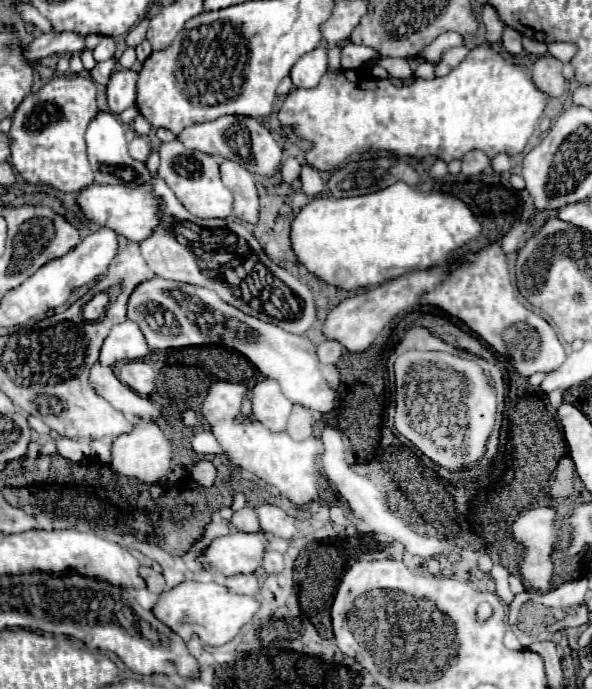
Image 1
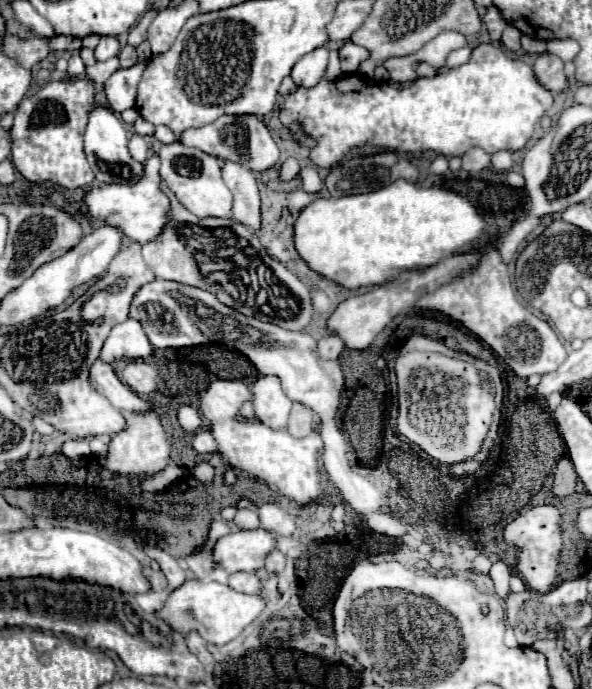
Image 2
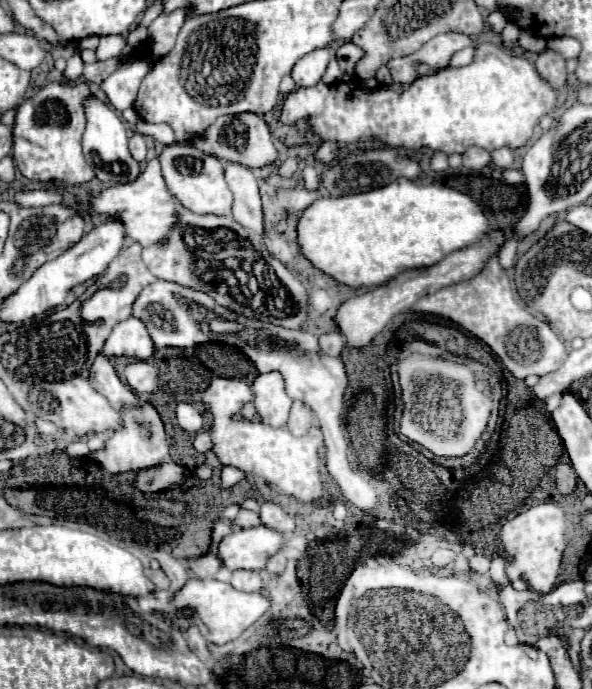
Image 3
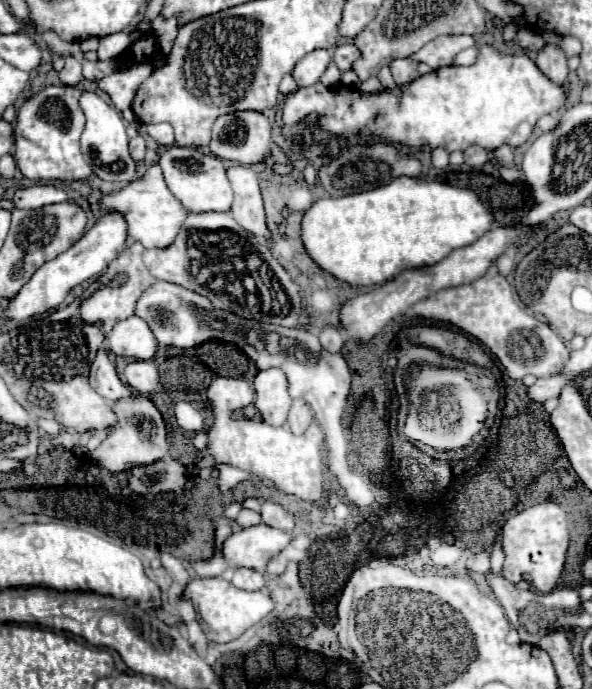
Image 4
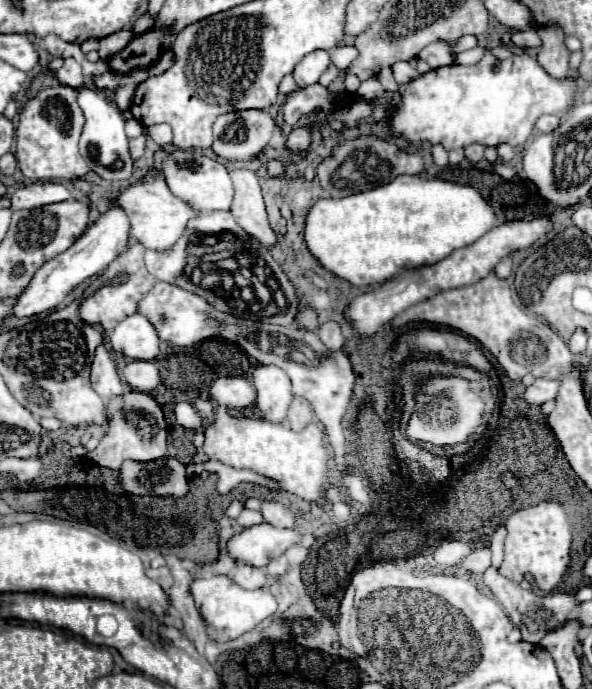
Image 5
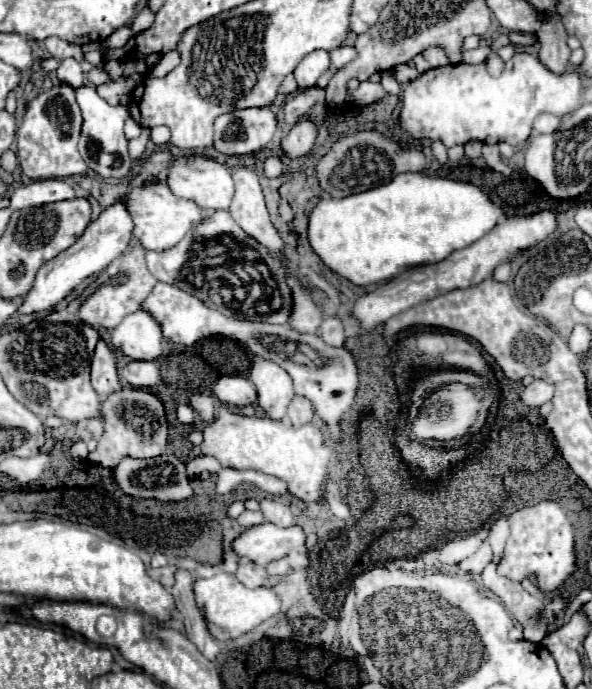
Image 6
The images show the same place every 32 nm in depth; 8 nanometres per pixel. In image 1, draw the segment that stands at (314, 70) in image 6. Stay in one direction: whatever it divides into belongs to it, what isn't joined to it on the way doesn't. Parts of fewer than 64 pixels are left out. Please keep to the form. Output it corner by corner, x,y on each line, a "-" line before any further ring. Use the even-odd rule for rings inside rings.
324,46
314,48
312,52
304,54
290,72
290,78
294,82
294,86
298,88
314,88
320,78
326,74
328,70
328,52

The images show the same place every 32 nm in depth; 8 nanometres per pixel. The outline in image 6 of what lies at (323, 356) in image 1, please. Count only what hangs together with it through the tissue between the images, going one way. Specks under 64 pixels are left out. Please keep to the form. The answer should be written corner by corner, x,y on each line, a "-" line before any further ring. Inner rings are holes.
328,316
322,326
320,326
320,332
318,332
326,344
330,346
342,346
344,344
344,324
338,316

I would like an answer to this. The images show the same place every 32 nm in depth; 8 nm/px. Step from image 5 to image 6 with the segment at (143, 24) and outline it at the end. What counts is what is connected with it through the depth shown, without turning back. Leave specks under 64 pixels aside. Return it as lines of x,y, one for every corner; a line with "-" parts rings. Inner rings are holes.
146,4
146,6
136,14
136,18
134,18
134,22
132,22
132,32
136,34
136,32
142,32
144,28
150,28
150,26
152,26
152,20
154,20
154,12
152,12
150,6

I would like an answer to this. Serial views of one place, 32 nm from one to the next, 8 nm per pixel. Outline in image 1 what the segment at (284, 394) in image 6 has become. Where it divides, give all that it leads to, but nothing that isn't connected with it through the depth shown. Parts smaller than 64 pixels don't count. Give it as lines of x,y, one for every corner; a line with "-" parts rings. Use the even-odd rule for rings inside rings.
264,378
252,388
252,408
256,420
260,420
268,430
280,432
286,428
292,402
282,394
276,380

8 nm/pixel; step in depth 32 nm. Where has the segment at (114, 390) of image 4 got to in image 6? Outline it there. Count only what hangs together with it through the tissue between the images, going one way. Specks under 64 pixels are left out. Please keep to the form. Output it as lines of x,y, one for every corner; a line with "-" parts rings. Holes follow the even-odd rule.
104,340
96,344
96,352
92,358
92,386
102,398
122,388
116,374
114,352

